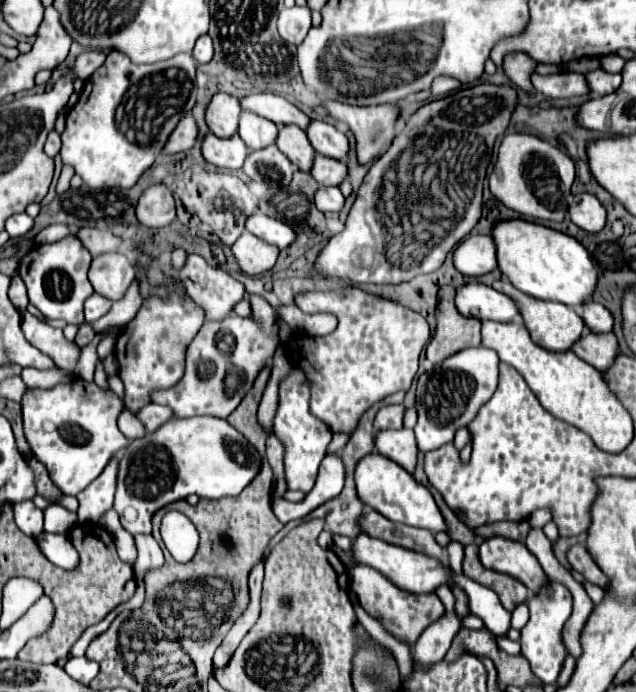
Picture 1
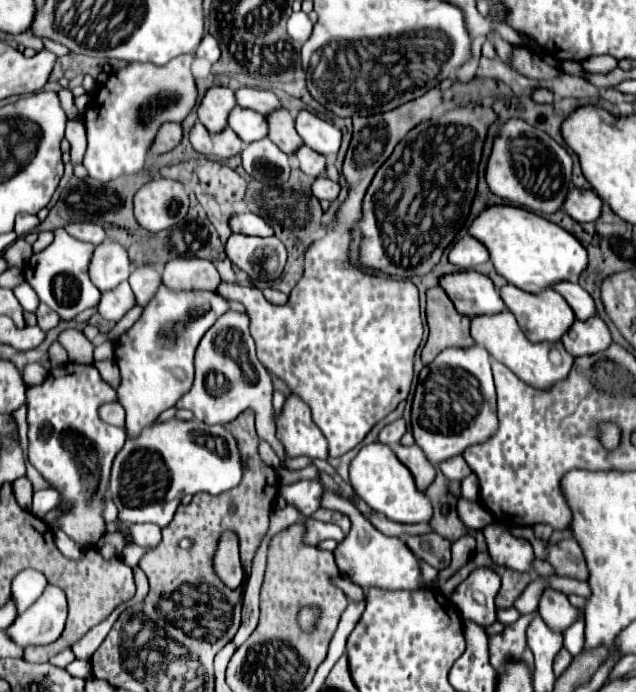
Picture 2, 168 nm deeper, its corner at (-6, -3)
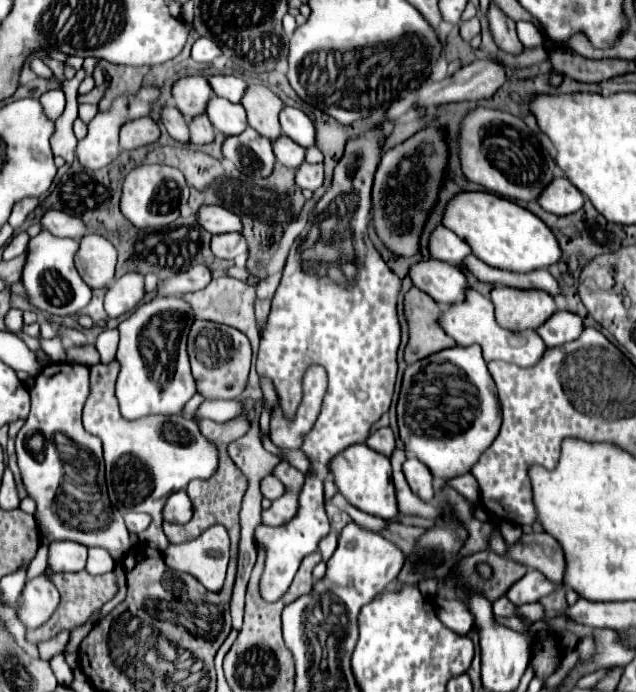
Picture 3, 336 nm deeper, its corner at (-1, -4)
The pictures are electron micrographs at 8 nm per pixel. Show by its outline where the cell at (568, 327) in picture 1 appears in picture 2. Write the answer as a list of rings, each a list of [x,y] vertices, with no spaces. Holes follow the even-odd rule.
[[[508,283],[500,289],[500,297],[506,303],[506,307],[514,313],[514,317],[516,317],[518,325],[522,327],[522,331],[526,333],[526,337],[532,341],[550,341],[550,343],[560,341],[562,335],[566,331],[570,331],[572,323],[576,321],[568,301],[560,293],[556,293],[554,289],[548,289],[540,295],[532,295],[532,293],[526,293],[526,291]]]

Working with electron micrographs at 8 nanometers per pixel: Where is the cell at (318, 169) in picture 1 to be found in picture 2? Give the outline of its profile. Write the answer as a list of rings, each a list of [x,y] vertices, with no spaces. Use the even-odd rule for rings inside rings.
[[[306,145],[300,147],[296,151],[296,157],[300,161],[300,169],[306,175],[310,175],[312,179],[318,179],[318,177],[322,177],[326,173],[326,157],[316,153],[316,151],[312,151],[310,147],[306,147]]]

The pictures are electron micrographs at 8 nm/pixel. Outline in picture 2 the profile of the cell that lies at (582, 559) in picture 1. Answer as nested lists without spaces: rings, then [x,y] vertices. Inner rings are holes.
[[[564,539],[558,545],[548,545],[548,563],[554,565],[560,577],[588,581],[588,567],[580,545],[574,539]]]

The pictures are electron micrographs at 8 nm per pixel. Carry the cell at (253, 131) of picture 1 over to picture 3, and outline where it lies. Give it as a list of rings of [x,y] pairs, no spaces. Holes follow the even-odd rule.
[[[211,98],[207,102],[207,118],[215,130],[225,136],[237,136],[247,128],[247,114],[241,104],[231,104],[223,98]]]

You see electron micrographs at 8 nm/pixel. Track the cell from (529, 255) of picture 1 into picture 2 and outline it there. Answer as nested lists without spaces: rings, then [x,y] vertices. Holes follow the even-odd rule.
[[[488,207],[478,215],[478,219],[474,219],[470,235],[488,247],[490,261],[494,263],[496,271],[508,283],[528,293],[540,293],[562,281],[578,281],[582,271],[588,267],[588,253],[574,235],[556,223],[520,207]]]

